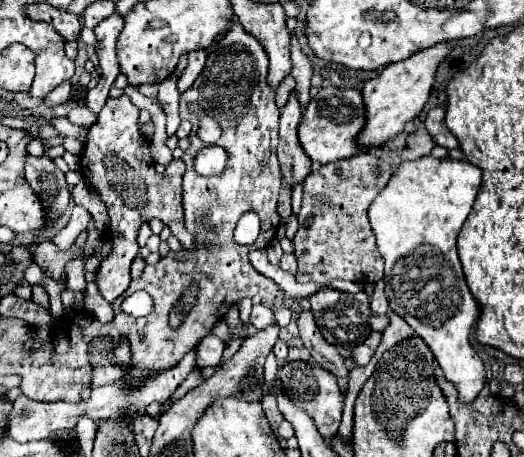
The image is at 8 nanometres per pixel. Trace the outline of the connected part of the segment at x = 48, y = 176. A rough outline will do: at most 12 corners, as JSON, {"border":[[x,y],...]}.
{"border":[[27,156],[25,178],[59,226],[71,198],[53,160]]}

